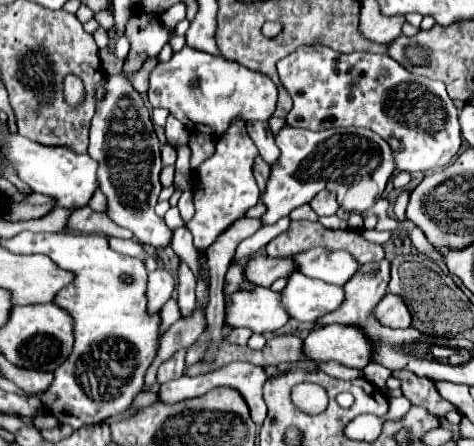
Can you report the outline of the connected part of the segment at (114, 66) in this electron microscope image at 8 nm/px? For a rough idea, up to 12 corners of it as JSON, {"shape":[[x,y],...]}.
{"shape":[[108,47],[99,51],[101,67],[109,75],[118,74],[124,59]]}

